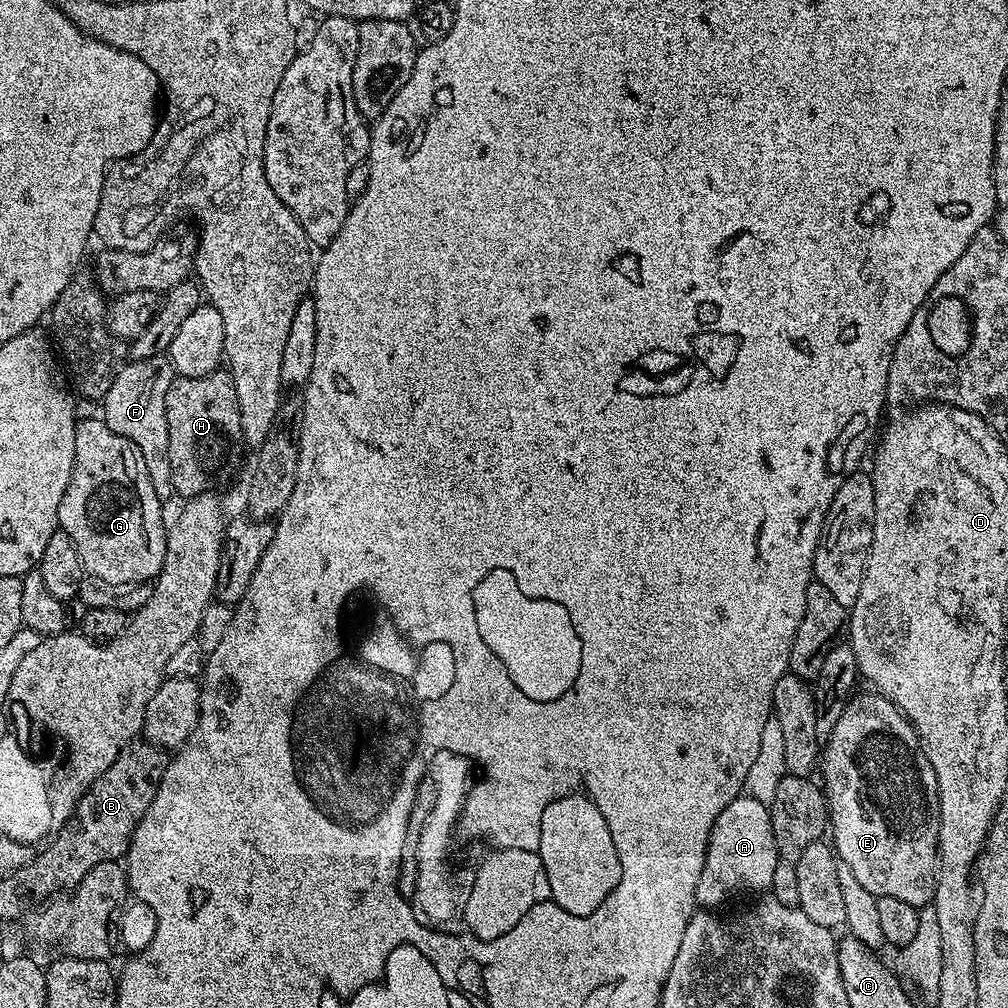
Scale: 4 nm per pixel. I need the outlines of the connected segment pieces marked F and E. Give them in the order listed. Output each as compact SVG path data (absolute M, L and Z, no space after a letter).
M167 355L132 360L125 363L124 369L114 378L114 386L105 394L102 401L102 419L122 438L130 438L146 462L146 474L160 496L161 501L173 499L172 479L170 478L170 430L166 422L166 390L170 390L174 373Z
M875 690L867 691L861 696L860 693L853 695L846 710L842 710L842 718L838 718L838 722L835 723L830 738L823 741L822 744L822 759L818 764L818 772L819 775L824 775L822 789L827 797L830 832L831 834L833 832L831 843L834 845L839 863L850 866L854 878L858 878L859 884L866 886L866 890L870 890L870 894L874 894L876 897L898 898L902 902L910 902L910 906L919 910L931 905L936 893L936 847L938 846L938 822L940 821L938 786L934 778L934 770L926 758L924 748L920 745L920 739L914 726L901 714L898 706L894 706L894 702L890 702Z

